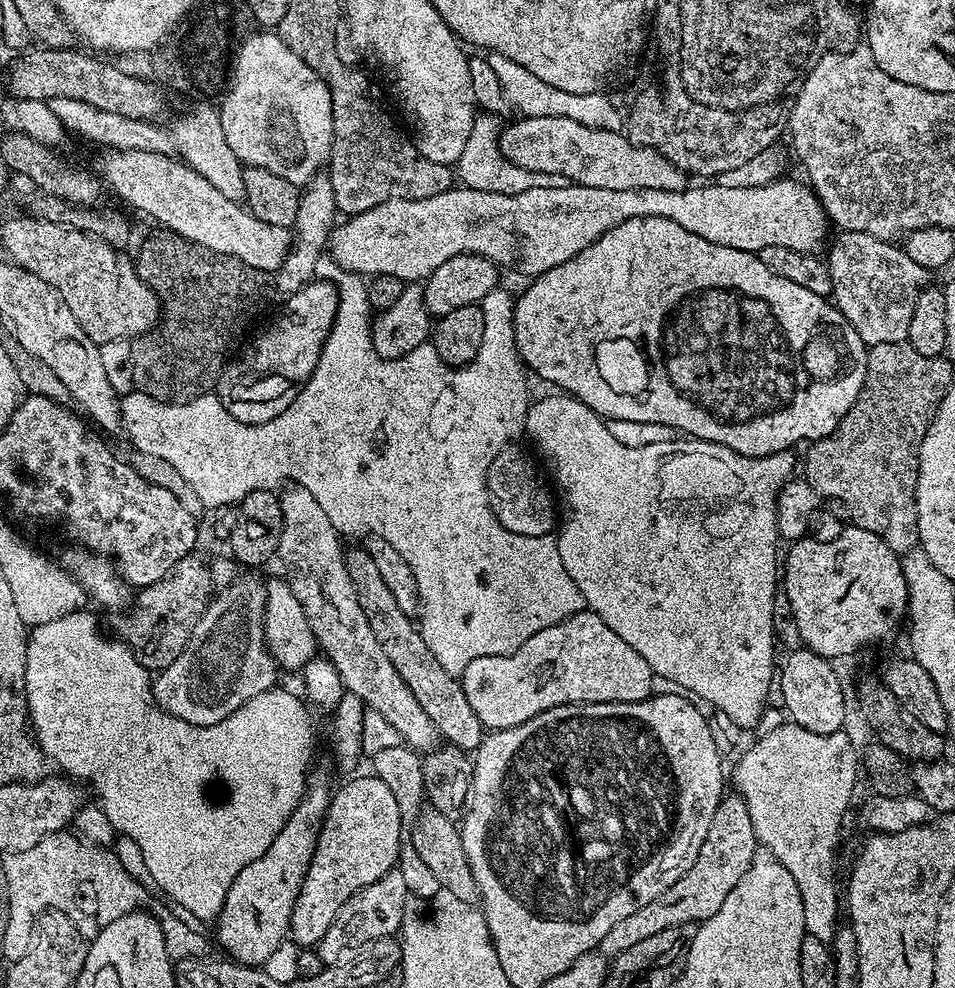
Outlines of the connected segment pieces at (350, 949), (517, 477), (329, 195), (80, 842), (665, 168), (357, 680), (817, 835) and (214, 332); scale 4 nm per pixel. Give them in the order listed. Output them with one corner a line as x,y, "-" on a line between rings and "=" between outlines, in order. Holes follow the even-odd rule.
381,871
378,882
370,882
370,886
358,890
343,904
334,922
330,922
330,930
322,934
314,951
325,965
334,964
354,953
360,946
365,946
366,942
387,936
395,937
400,931
402,914
409,898
406,882
403,881
400,871
=
515,446
501,448
492,457
492,465
488,471
490,507
498,522
502,522
502,526
506,526
506,530
514,534
546,535
557,527
558,504
554,499
553,489
546,483
541,469
537,468
532,465
531,458
=
317,174
303,185
298,202
298,218
294,225
294,243
288,250
288,257
274,273
274,288
283,294
291,294
302,290
302,286
312,283
318,272
320,251
325,251
326,243
332,234
334,221
338,213
334,202
334,186
330,186
330,178
326,174
=
68,830
42,838
42,842
38,842
38,846
30,846
30,850
9,852
2,861
8,867
8,878
12,882
12,902
14,902
12,904
14,906
12,920
2,933
5,938
4,946
10,946
10,950
2,950
2,956
8,962
22,958
22,954
26,954
28,944
31,942
31,934
28,933
28,916
30,916
30,912
36,912
41,905
52,904
58,908
67,909
67,912
77,920
76,929
80,931
80,935
91,938
106,926
110,926
109,921
115,920
121,912
129,913
132,905
137,904
138,899
146,896
142,885
136,882
130,874
126,874
126,870
122,868
114,851
105,850
91,842
85,842
79,835
-
24,908
28,910
28,914
24,914
24,918
22,918
16,912
20,912
=
520,116
516,118
513,124
505,123
500,129
500,153
506,157
514,166
518,166
522,170
530,170
531,172
540,172
543,177
555,177
564,182
573,184
581,184
582,186
598,187
599,189
609,190
666,190
666,191
682,191
686,187
685,173
681,172
678,166
674,166
662,154
658,154
653,148
643,148
637,144
631,144
627,136
619,131
611,132
613,129
608,126
593,126
591,124
583,124
582,122
574,122
574,118
562,118
561,116
=
288,486
279,493
279,498
282,538
278,561
284,567
283,575
294,598
302,602
306,622
310,622
319,651
338,670
345,689
358,694
365,709
386,718
386,722
394,726
401,741
409,748
431,750
437,747
438,733
434,722
426,718
426,710
418,706
418,698
410,694
410,686
402,682
398,670
394,670
390,658
386,658
382,646
378,646
378,638
374,638
370,622
366,614
362,614
362,606
358,606
354,582
350,582
350,574
346,574
346,550
340,546
340,533
330,526
330,518
326,518
326,513
322,506
318,506
310,490
=
783,722
773,732
756,740
740,756
736,769
731,769
730,780
736,783
735,791
750,810
750,822
754,822
754,834
761,845
769,848
771,859
786,866
798,882
798,894
802,894
802,918
807,935
830,942
836,937
838,921
836,911
841,911
842,896
836,893
836,880
832,877
832,863
836,860
836,843
840,840
840,827
844,824
844,811
852,800
852,791
858,780
858,748
852,745
847,731
834,734
814,734
802,726
=
167,230
159,234
161,236
152,236
141,246
140,253
135,253
134,263
138,278
142,278
142,282
146,282
146,286
150,286
160,300
160,319
155,328
132,340
130,362
134,366
135,391
163,404
185,404
199,396
207,396
215,389
220,372
230,356
228,347
259,314
260,303
268,288
270,292
270,280
262,270
246,266
246,262
230,254
218,254

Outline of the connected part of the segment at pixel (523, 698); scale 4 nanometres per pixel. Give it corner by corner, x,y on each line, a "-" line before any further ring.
587,610
534,634
505,656
474,658
459,677
470,710
488,730
513,728
563,704
625,704
652,695
651,666

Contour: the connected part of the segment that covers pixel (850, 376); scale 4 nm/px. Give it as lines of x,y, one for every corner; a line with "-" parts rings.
630,218
629,221
622,222
621,225
614,226
609,232
602,234
593,244
586,246
580,253
570,258
570,262
562,262
562,266
554,266
554,270
546,270
529,284
532,285
521,296
517,295
515,297
512,310
512,330
516,339
516,353
520,356
521,364
531,375
533,372
534,375
541,376
546,383
553,384
556,387
553,389
582,401
587,408
597,412
601,418
609,420
626,419
629,422
662,423
663,426
676,428
677,433
683,434
685,437
693,440
709,440
715,444
726,446
743,456
769,456
775,452
787,452
795,449
797,447
795,444
800,444
803,440
815,442
824,436
829,436
838,426
838,422
842,422
842,418
850,410
850,406
854,406
854,398
858,398
858,394
862,390
862,382
866,374
866,362
868,361
868,348
865,347
861,338
855,333
854,327
840,313
834,303
829,302
825,297
814,294
814,290
806,290
802,286
797,286
794,282
790,282
790,278
782,278
778,274
774,274
766,266
762,266
757,253
743,252
742,250
730,249
728,246
715,245
713,242
705,240
705,238
698,237
697,234
690,233
685,227
678,226
677,222
672,222
669,218

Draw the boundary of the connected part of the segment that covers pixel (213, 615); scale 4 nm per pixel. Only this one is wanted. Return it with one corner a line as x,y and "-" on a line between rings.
239,576
225,583
224,589
221,592
219,589
209,599
208,608
198,626
194,626
194,635
186,650
182,650
170,666
159,669
152,680
152,696
156,705
174,718
182,718
194,726
214,726
222,722
222,718
230,718
238,706
246,706
250,698
258,698
258,694
268,692
278,684
278,665
264,640
264,607
268,604
265,581
256,576

